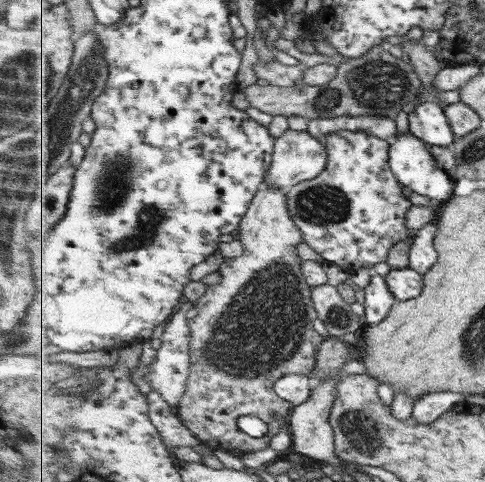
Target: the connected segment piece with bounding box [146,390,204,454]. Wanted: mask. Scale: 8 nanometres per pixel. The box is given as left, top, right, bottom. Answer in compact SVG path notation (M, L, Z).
M151 390L146 395L147 402L149 402L151 424L159 430L159 436L171 454L177 447L193 447L196 444L204 444L191 429L183 426L177 415L171 413L171 405L160 392Z

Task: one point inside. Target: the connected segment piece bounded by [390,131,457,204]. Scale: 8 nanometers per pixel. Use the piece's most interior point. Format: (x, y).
(411, 160)

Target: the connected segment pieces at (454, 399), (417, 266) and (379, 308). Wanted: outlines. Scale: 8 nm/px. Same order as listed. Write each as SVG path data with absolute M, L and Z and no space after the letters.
M430 392L414 401L412 415L421 424L434 423L442 414L451 408L465 404L465 395L456 392Z
M425 228L412 234L412 247L410 248L409 268L416 270L420 275L430 271L430 268L438 262L438 250L434 245L436 233Z
M375 273L364 288L364 296L366 327L379 324L395 306L396 296L391 292L386 277Z

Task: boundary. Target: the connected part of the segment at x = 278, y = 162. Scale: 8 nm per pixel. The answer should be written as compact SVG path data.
M287 129L280 137L276 138L274 159L266 172L264 186L276 186L289 190L300 182L319 176L328 163L328 151L321 139L315 138L308 131Z

